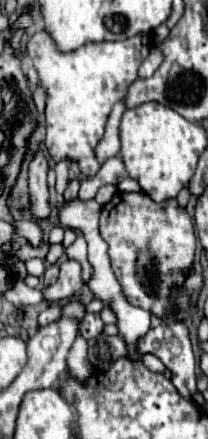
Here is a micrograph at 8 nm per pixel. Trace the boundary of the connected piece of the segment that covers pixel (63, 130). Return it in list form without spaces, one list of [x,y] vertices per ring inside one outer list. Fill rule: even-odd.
[[[37,32],[27,42],[27,56],[39,72],[41,86],[47,94],[47,152],[55,162],[71,158],[79,164],[83,176],[95,176],[101,164],[95,158],[93,148],[103,138],[107,116],[115,102],[125,98],[125,92],[133,80],[137,80],[137,68],[143,62],[141,36],[121,42],[93,42],[83,44],[73,52],[59,52],[53,38],[47,32]]]

